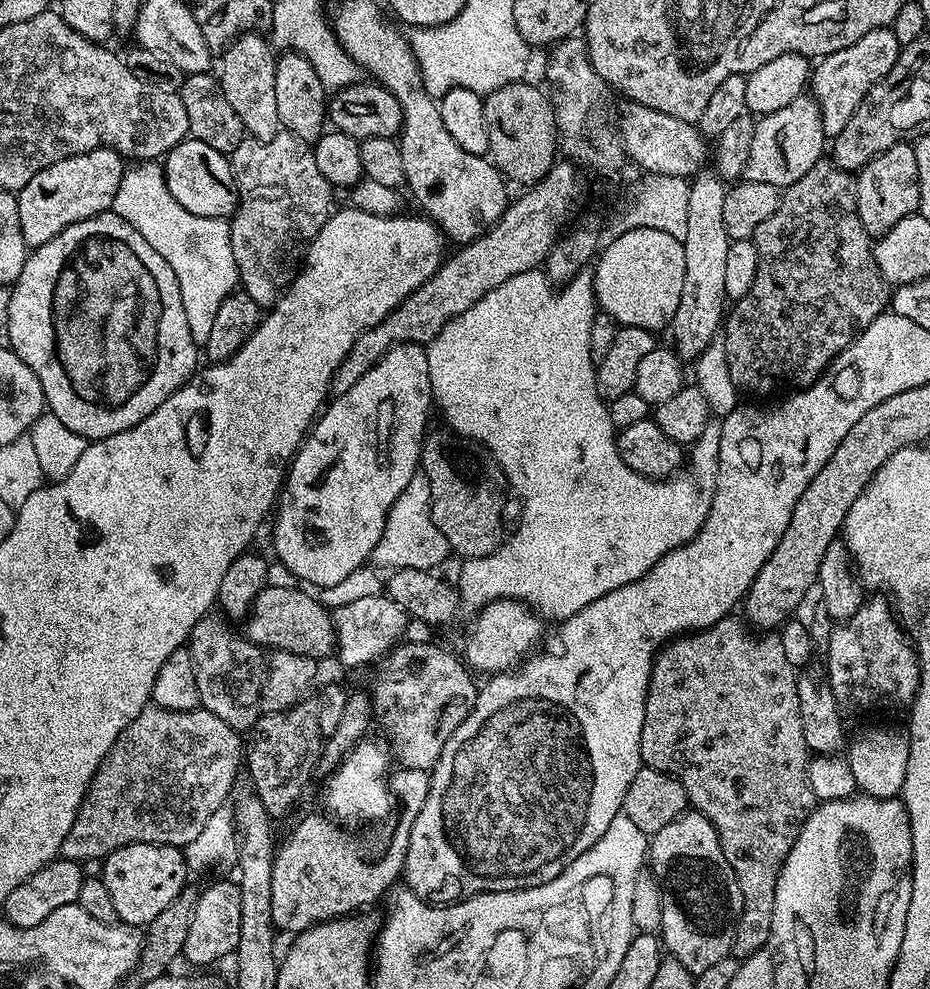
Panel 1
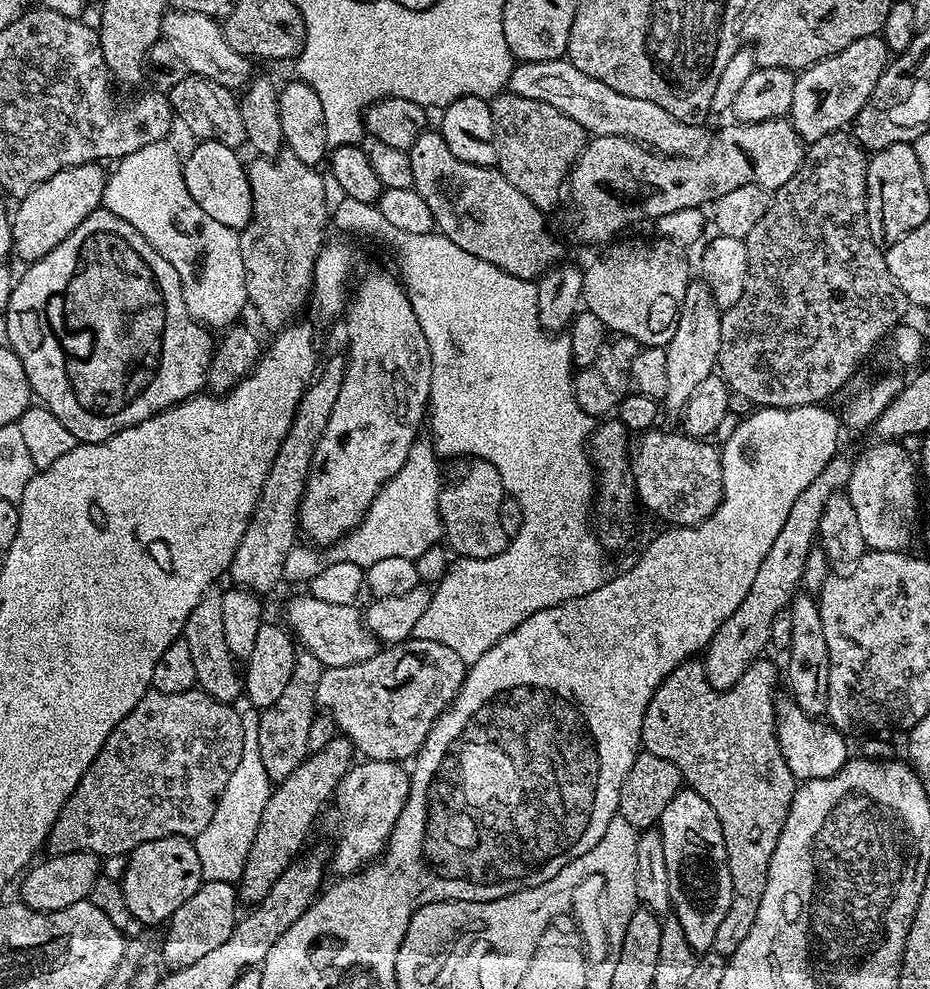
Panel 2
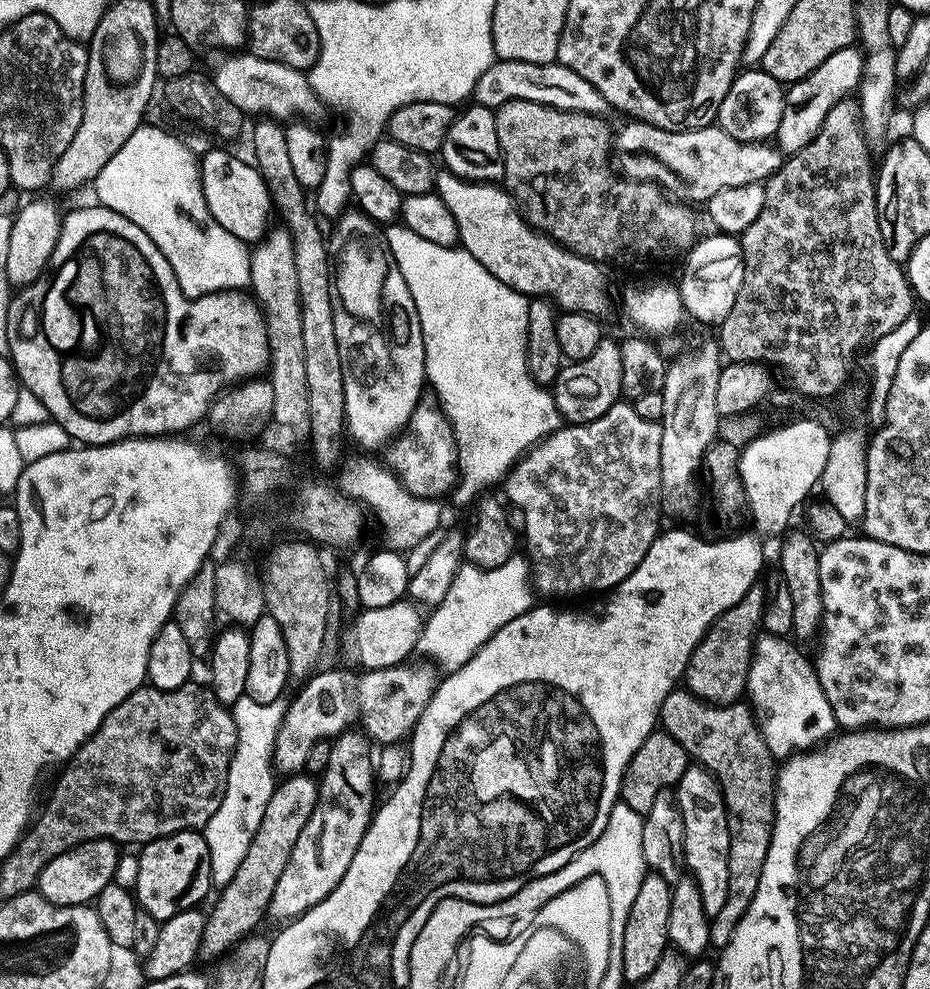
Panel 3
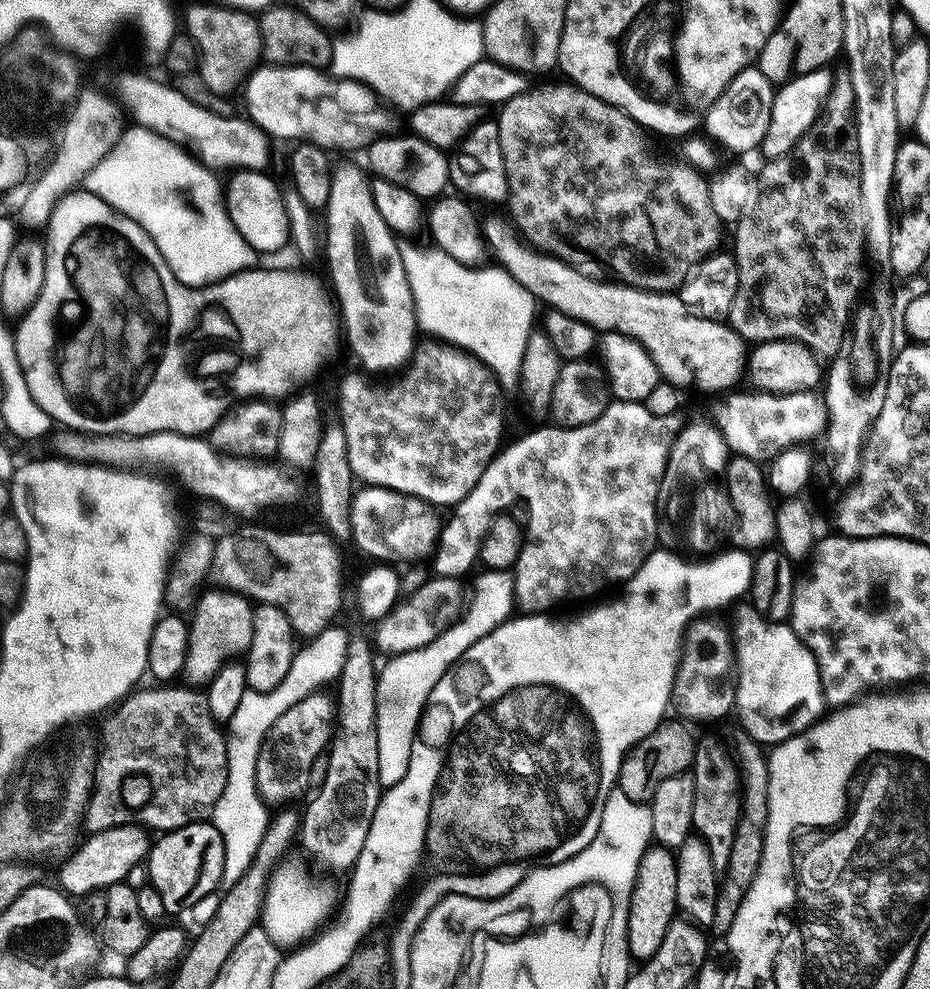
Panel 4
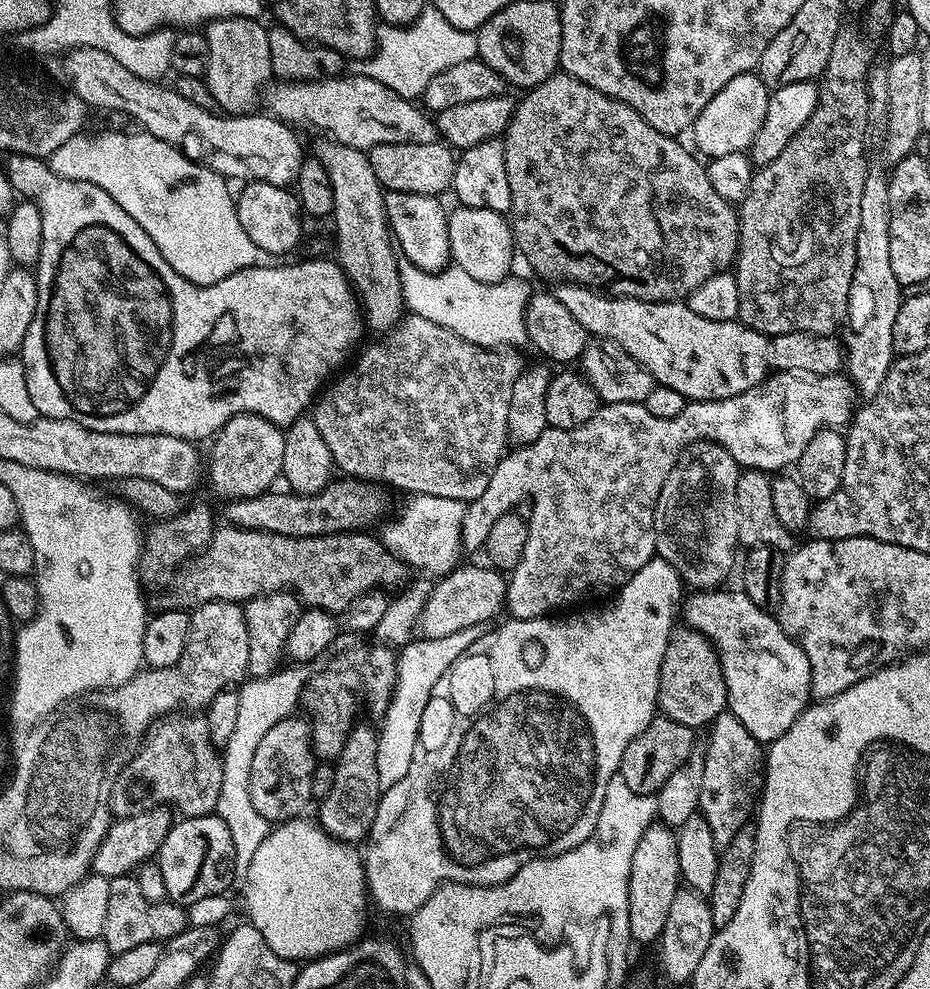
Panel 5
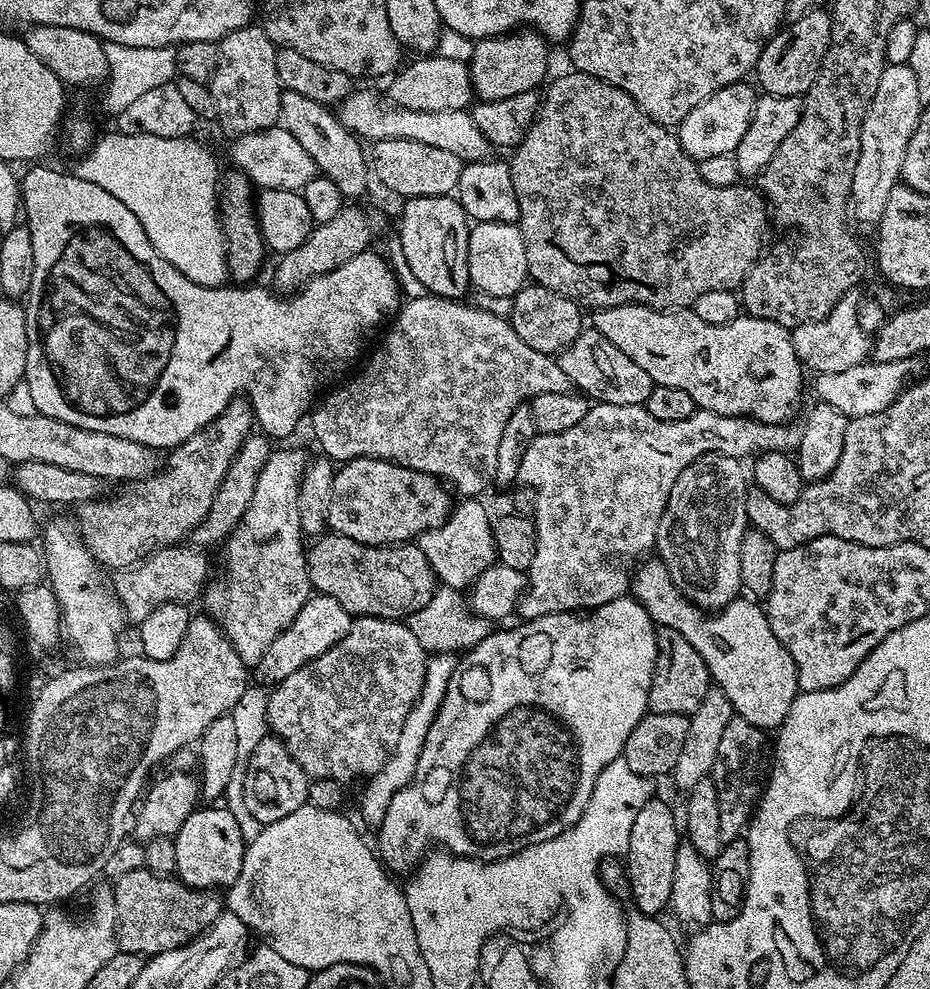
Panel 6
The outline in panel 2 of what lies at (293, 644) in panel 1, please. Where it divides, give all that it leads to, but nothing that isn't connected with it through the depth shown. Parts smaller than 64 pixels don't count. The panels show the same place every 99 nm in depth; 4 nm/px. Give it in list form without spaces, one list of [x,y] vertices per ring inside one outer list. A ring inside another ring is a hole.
[[[311,594],[296,596],[288,604],[287,627],[298,641],[303,651],[314,654],[318,662],[325,668],[338,666],[354,666],[366,662],[366,658],[374,658],[378,650],[378,641],[364,623],[364,612],[355,603],[334,605],[322,602]]]

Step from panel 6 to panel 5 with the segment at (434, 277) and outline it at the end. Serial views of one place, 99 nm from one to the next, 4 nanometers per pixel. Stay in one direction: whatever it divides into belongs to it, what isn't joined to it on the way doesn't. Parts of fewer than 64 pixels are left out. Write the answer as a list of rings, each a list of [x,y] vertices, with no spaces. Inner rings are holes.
[[[405,192],[384,193],[384,213],[388,219],[388,231],[399,255],[410,258],[414,266],[427,272],[443,272],[452,259],[450,235],[447,234],[448,215],[446,208],[435,196],[406,194]]]

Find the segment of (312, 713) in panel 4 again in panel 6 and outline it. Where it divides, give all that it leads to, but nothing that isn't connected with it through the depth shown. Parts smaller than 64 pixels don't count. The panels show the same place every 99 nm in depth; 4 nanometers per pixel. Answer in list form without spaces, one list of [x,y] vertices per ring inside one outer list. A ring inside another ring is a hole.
[[[267,734],[262,738],[244,764],[244,770],[246,807],[261,824],[278,822],[278,818],[294,814],[294,810],[308,802],[310,778],[302,770],[302,766],[294,762],[290,750],[286,750],[286,746],[277,736]]]

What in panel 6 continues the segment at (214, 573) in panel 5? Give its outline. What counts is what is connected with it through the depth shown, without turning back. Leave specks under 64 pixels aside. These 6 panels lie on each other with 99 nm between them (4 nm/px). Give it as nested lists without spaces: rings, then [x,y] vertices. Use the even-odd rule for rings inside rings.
[[[325,534],[315,541],[316,544],[307,549],[308,577],[317,593],[338,598],[342,606],[351,612],[353,617],[381,616],[387,620],[404,620],[413,616],[426,602],[430,602],[436,594],[438,581],[436,572],[419,543],[405,542],[395,546],[370,546],[362,542],[354,542],[354,538]],[[169,546],[158,548],[150,556],[144,557],[139,564],[117,571],[111,577],[110,584],[114,589],[125,617],[133,620],[133,625],[140,625],[153,610],[163,604],[188,604],[199,597],[209,583],[208,560],[203,551],[195,547]]]

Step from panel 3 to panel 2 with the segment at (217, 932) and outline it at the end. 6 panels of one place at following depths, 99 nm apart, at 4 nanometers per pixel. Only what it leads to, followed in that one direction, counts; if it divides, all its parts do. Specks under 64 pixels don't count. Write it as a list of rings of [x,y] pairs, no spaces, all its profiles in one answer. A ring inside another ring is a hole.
[[[338,734],[334,742],[328,743],[323,750],[311,753],[302,762],[302,766],[298,766],[294,774],[290,774],[290,778],[279,781],[271,789],[253,844],[246,854],[245,868],[238,881],[238,896],[243,903],[245,900],[248,906],[255,906],[262,902],[274,882],[301,855],[300,847],[303,846],[320,807],[335,797],[340,779],[354,763],[352,752],[354,756],[352,741],[347,736]]]

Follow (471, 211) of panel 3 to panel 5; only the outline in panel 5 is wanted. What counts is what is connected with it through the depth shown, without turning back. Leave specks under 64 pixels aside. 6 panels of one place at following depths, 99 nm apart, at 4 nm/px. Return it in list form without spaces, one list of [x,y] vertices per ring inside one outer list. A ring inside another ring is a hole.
[[[560,282],[554,288],[558,302],[562,302],[562,306],[566,306],[566,310],[570,310],[570,314],[577,322],[582,322],[582,326],[588,332],[589,337],[609,340],[618,346],[622,346],[622,350],[626,350],[626,354],[630,354],[630,358],[634,358],[639,364],[646,369],[652,376],[656,384],[665,384],[670,386],[670,390],[678,390],[678,394],[682,394],[688,400],[721,400],[722,398],[734,398],[734,394],[742,394],[746,390],[750,390],[754,386],[758,386],[769,375],[770,372],[770,340],[769,337],[763,336],[761,332],[756,332],[753,328],[747,328],[736,320],[727,320],[726,322],[710,322],[710,318],[698,318],[698,314],[694,314],[694,310],[690,310],[687,303],[684,302],[650,302],[649,300],[635,300],[629,296],[614,296],[605,294],[603,291],[597,290],[586,284],[573,284],[571,282]]]

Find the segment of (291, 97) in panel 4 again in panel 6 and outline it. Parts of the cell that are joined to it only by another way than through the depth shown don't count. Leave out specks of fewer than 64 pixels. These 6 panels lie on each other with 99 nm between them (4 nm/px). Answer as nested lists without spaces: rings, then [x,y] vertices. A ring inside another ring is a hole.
[[[364,88],[354,90],[339,105],[338,115],[342,126],[349,128],[361,141],[375,142],[386,138],[406,138],[416,142],[426,142],[428,146],[438,146],[438,150],[450,150],[462,162],[489,159],[490,141],[484,131],[476,125],[471,111],[438,110],[423,112],[422,110],[406,110],[397,104],[382,98],[376,92]]]

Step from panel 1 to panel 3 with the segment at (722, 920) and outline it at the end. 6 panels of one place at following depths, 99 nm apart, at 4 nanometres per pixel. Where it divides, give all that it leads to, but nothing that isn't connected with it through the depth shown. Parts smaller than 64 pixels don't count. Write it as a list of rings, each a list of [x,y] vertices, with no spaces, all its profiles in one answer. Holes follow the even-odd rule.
[[[690,766],[674,786],[674,799],[680,810],[684,841],[682,864],[687,875],[696,884],[704,913],[709,918],[718,914],[726,903],[726,890],[730,882],[730,834],[728,811],[720,793],[720,785],[711,774],[699,766]]]

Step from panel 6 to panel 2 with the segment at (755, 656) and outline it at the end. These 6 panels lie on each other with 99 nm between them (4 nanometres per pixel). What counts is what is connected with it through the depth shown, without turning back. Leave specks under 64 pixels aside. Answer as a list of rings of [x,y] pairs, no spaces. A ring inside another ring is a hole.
[[[791,699],[779,701],[776,709],[776,733],[780,749],[786,758],[786,766],[790,766],[797,781],[830,778],[838,774],[838,770],[842,770],[842,766],[850,759],[848,744],[844,741],[847,740],[845,733],[839,732],[823,719],[808,716]]]

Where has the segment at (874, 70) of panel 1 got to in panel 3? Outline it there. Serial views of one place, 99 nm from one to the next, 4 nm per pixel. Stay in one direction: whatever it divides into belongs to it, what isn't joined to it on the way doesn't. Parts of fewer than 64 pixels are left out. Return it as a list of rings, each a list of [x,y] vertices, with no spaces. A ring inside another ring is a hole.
[[[856,46],[838,50],[838,54],[830,54],[830,58],[826,58],[826,62],[822,62],[822,66],[814,70],[814,74],[787,89],[782,122],[774,137],[781,153],[791,154],[802,150],[802,146],[806,146],[818,134],[822,122],[826,122],[826,114],[834,110],[837,102],[849,99],[859,89],[864,58],[864,52]]]

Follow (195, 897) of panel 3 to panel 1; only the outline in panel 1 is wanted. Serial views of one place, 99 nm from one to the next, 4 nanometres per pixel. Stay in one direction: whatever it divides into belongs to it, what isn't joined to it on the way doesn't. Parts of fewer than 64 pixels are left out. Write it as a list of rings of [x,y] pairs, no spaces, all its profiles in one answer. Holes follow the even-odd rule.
[[[169,844],[122,846],[104,857],[102,867],[102,879],[114,902],[116,919],[129,926],[147,926],[189,883],[190,869],[183,851]]]

